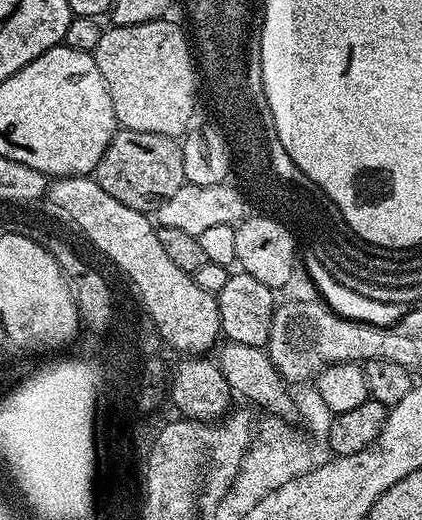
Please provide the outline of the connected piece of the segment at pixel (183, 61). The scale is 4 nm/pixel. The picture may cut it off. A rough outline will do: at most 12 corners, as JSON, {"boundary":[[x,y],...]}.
{"boundary":[[160,17],[93,53],[120,128],[179,137],[197,63]]}

